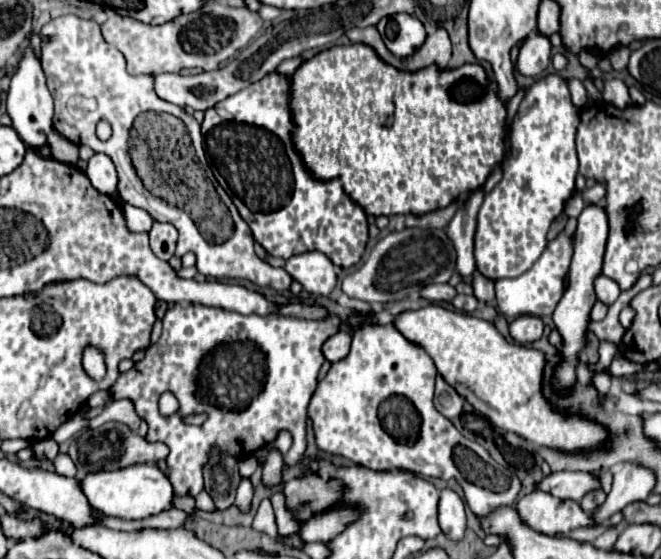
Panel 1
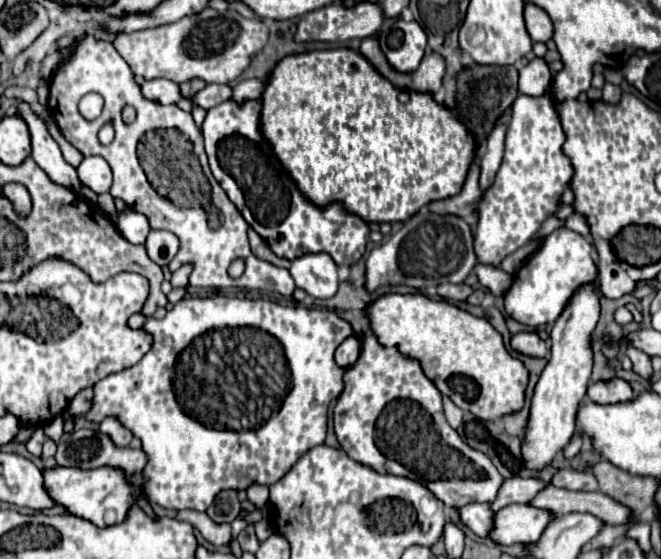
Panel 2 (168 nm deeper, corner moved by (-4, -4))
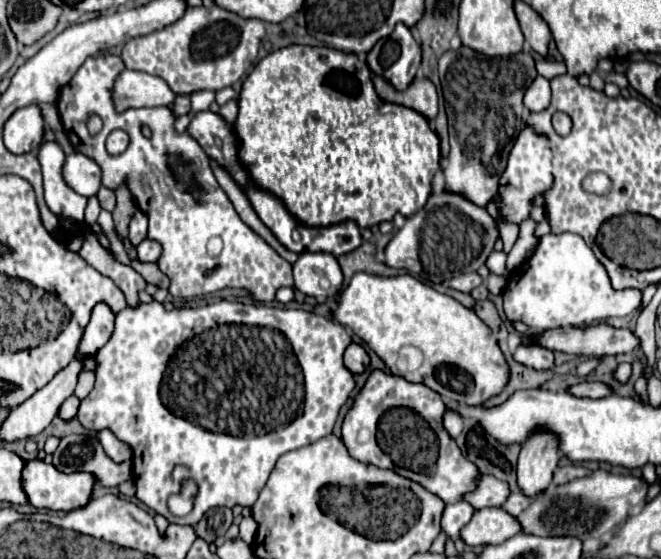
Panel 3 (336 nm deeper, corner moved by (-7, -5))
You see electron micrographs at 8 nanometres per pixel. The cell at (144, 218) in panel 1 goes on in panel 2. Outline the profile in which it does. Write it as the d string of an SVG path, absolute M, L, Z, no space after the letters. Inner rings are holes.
M125 208L123 212L117 214L117 226L121 234L133 244L143 244L147 234L151 232L149 220L143 214L135 212L133 208Z

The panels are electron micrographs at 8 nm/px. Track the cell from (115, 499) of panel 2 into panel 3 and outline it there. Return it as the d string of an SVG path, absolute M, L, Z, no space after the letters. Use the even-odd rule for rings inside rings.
M32 459L26 461L22 467L22 489L28 497L28 503L34 505L36 509L52 509L52 511L72 511L76 507L84 507L84 503L90 501L90 491L94 487L94 479L92 475L84 475L84 473L72 473L72 475L64 475L60 471L56 471L56 467L40 461L40 459Z

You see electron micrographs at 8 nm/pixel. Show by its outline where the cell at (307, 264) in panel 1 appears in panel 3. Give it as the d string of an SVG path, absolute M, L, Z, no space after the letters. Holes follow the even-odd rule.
M302 253L294 263L294 287L310 297L334 297L342 287L342 271L330 253Z

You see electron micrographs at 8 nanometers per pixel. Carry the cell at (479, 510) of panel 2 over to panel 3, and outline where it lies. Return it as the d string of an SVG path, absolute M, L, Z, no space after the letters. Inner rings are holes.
M464 501L446 505L444 513L442 513L442 521L440 521L442 531L454 539L460 533L460 527L464 527L464 523L468 523L468 519L472 519L472 511L474 511L472 505L464 503Z

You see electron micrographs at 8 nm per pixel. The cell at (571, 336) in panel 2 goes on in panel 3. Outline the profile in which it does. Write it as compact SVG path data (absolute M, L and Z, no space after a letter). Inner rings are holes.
M542 431L536 433L536 439L528 439L528 443L522 445L516 463L516 481L520 491L526 497L536 497L540 491L544 491L552 481L558 459L560 451L556 451L556 435Z

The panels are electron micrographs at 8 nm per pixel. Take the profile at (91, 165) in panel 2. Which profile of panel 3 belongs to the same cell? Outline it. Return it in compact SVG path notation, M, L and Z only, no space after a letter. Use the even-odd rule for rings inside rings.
M70 153L66 157L64 167L62 167L62 177L72 191L76 191L84 197L96 195L102 185L100 167L96 167L96 163L82 153Z

